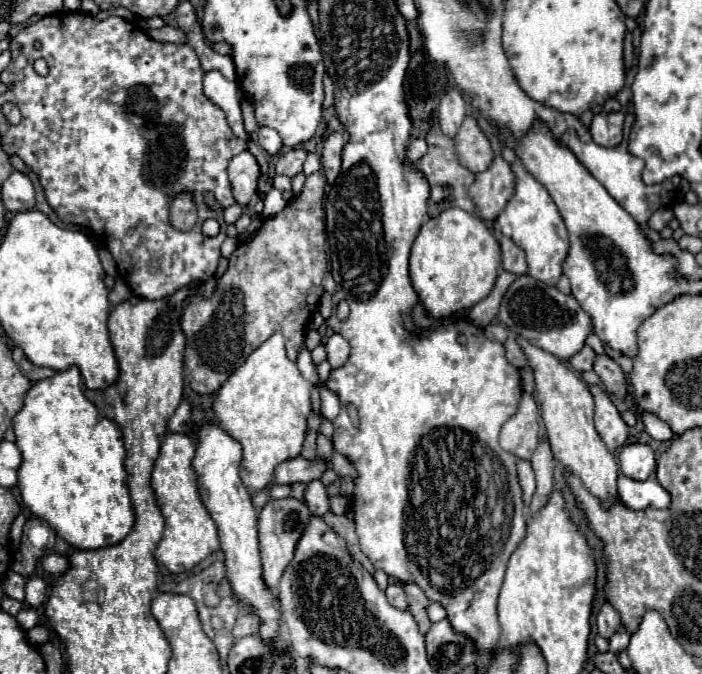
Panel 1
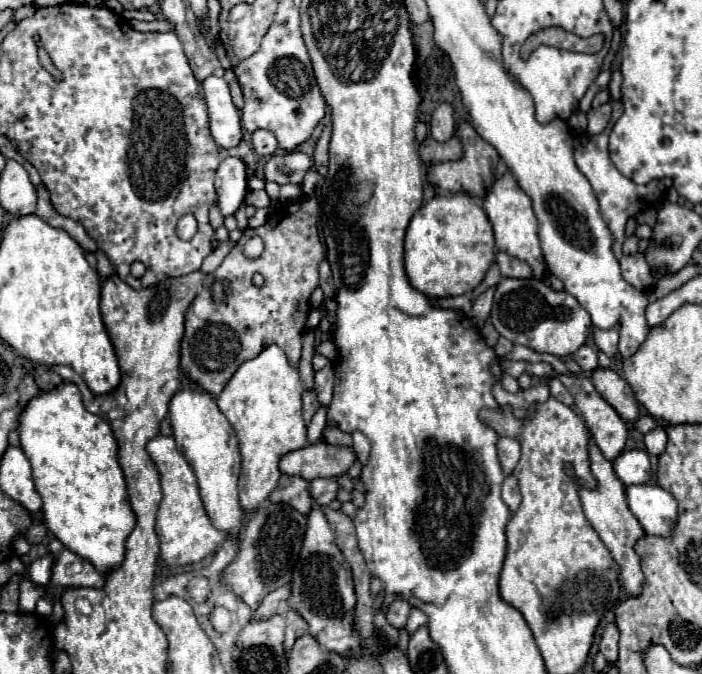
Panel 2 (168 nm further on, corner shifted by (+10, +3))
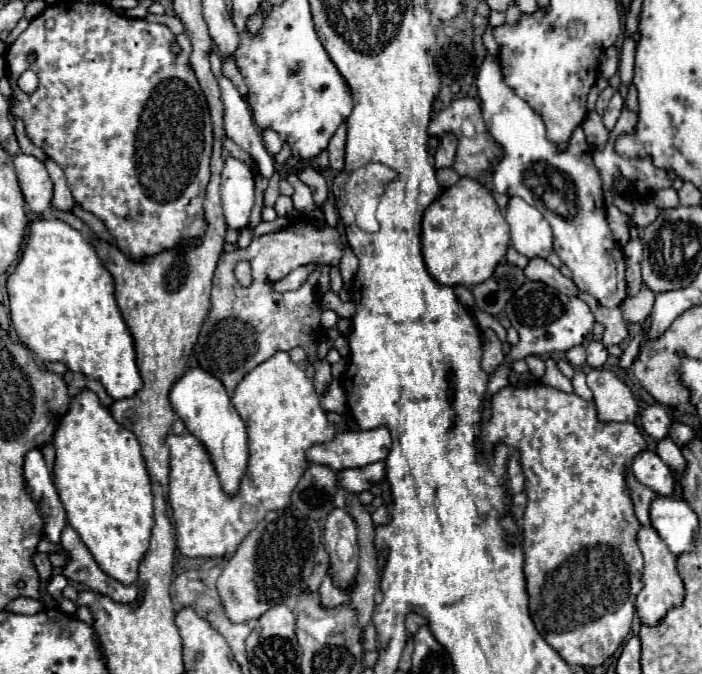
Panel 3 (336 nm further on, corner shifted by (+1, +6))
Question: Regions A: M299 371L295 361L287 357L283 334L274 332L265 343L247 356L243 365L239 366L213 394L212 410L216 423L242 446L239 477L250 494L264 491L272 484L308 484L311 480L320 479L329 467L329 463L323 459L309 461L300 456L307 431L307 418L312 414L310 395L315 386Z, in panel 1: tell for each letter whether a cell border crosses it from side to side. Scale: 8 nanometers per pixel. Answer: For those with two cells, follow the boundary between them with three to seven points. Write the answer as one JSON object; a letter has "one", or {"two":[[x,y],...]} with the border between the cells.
{"A":{"two":[[299,456],[281,461],[273,470],[272,483]]}}

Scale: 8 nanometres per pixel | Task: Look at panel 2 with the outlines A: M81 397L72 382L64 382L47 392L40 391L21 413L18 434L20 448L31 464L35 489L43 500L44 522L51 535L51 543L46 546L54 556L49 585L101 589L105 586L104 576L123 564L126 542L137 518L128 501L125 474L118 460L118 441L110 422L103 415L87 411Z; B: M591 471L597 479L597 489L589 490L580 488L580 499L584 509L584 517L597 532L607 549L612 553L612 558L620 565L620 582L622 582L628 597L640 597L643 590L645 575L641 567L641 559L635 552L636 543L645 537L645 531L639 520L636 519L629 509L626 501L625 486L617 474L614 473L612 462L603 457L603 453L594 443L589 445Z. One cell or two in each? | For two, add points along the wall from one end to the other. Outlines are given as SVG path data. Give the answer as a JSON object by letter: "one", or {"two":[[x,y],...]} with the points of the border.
{"A":{"two":[[51,537],[56,537],[75,553],[83,557],[103,576]]},"B":"one"}

